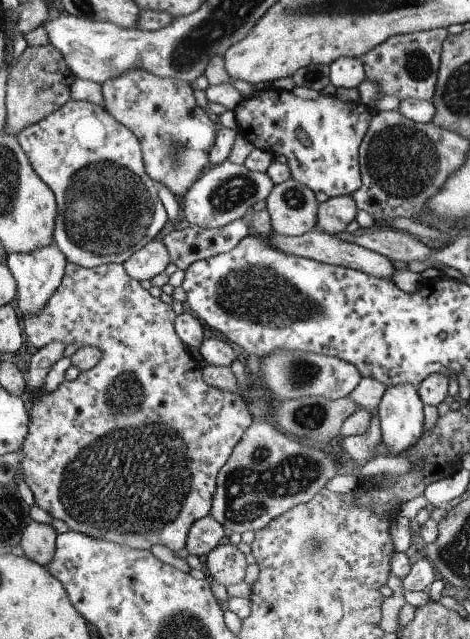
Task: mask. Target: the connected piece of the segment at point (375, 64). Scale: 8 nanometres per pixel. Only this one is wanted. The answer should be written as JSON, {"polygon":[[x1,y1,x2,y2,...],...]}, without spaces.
{"polygon":[[445,28,392,35,362,56,363,71,379,84,381,94,402,99,430,101,434,94,442,43,448,36]]}

